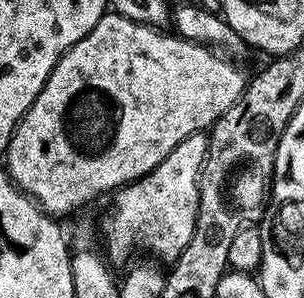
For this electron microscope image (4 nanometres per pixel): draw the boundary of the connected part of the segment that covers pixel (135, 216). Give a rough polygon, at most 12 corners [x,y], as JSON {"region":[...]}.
{"region":[[193,132],[117,189],[101,224],[110,265],[142,244],[183,254],[208,135]]}

